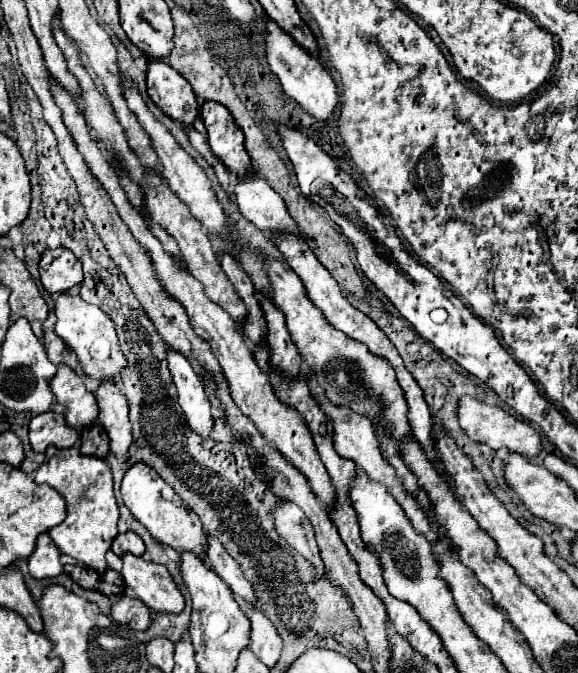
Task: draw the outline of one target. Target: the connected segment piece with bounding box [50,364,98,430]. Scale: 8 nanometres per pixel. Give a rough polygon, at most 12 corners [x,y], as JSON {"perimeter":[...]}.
{"perimeter":[[70,366],[50,380],[68,426],[96,420],[96,398]]}

